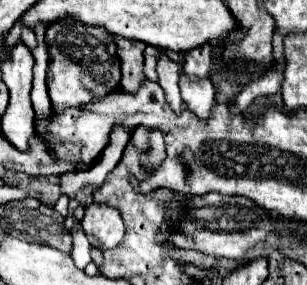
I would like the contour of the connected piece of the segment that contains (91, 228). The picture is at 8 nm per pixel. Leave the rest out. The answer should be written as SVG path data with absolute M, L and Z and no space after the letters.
M107 204L87 206L85 216L81 220L81 228L85 234L97 238L99 246L95 248L101 252L115 248L125 234L125 226L123 226L119 212L115 212L115 208Z

